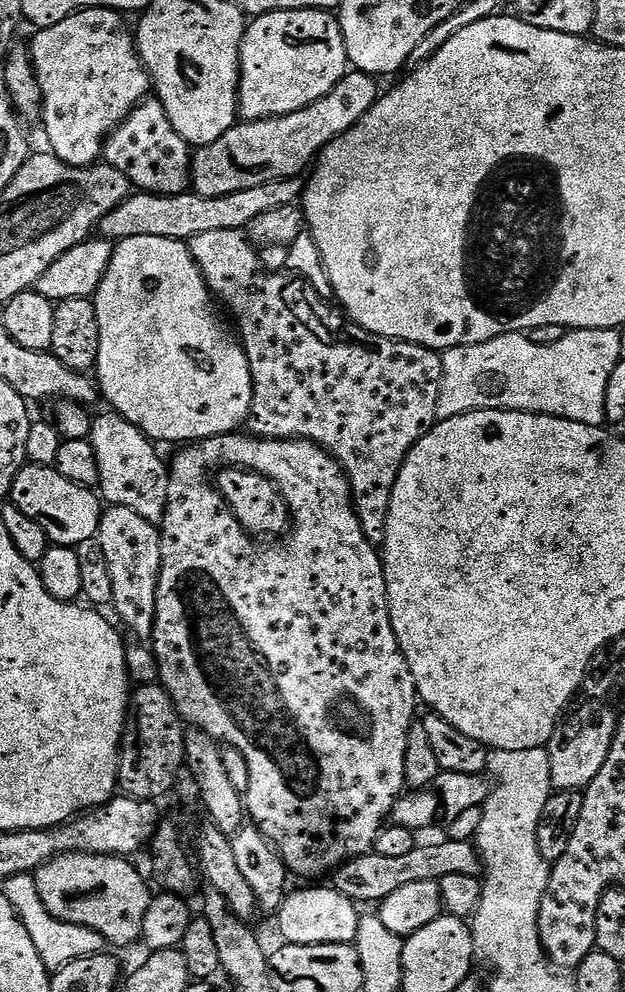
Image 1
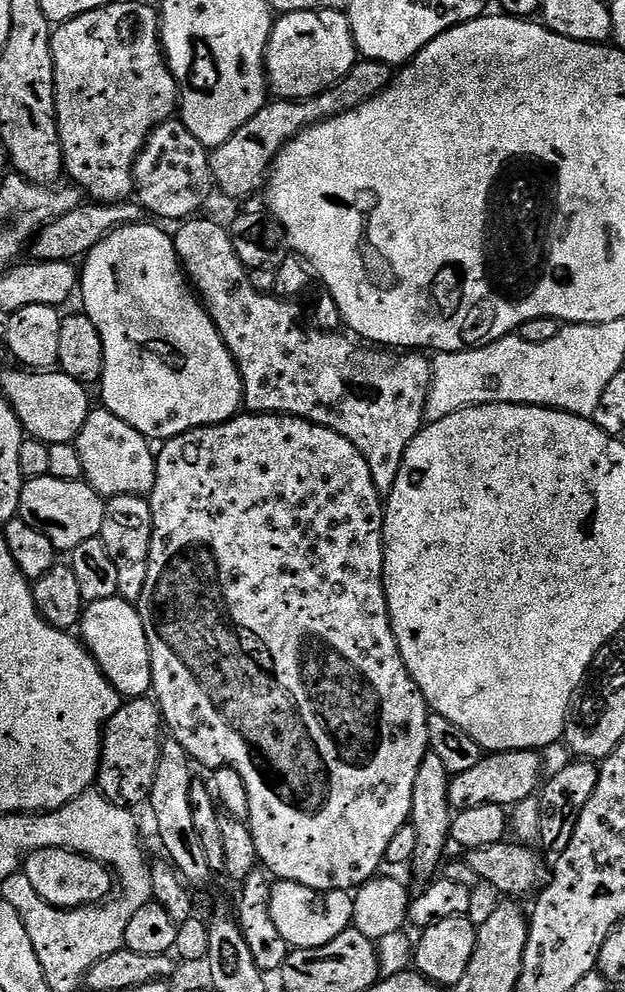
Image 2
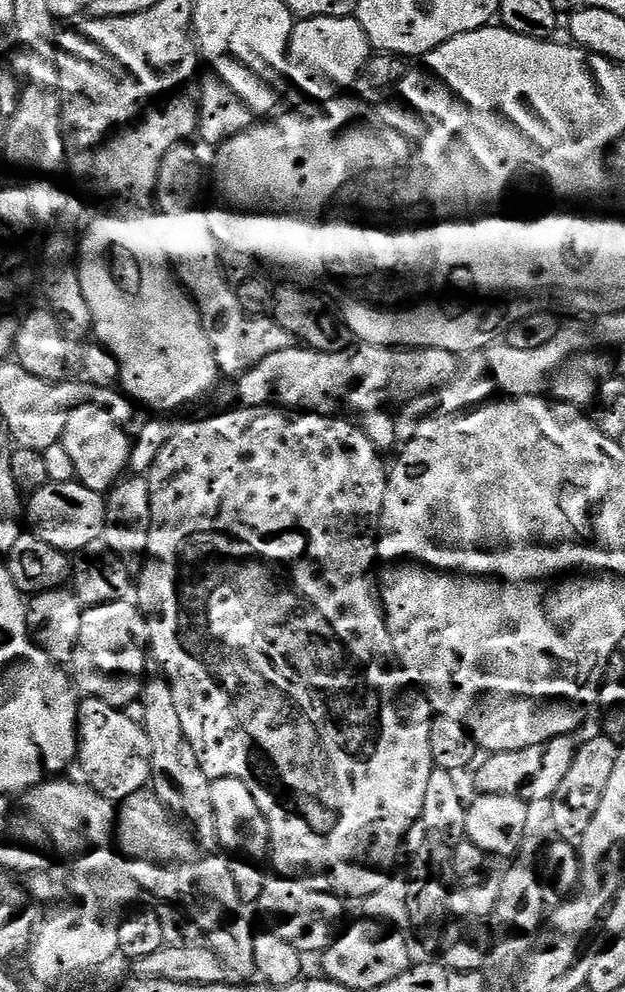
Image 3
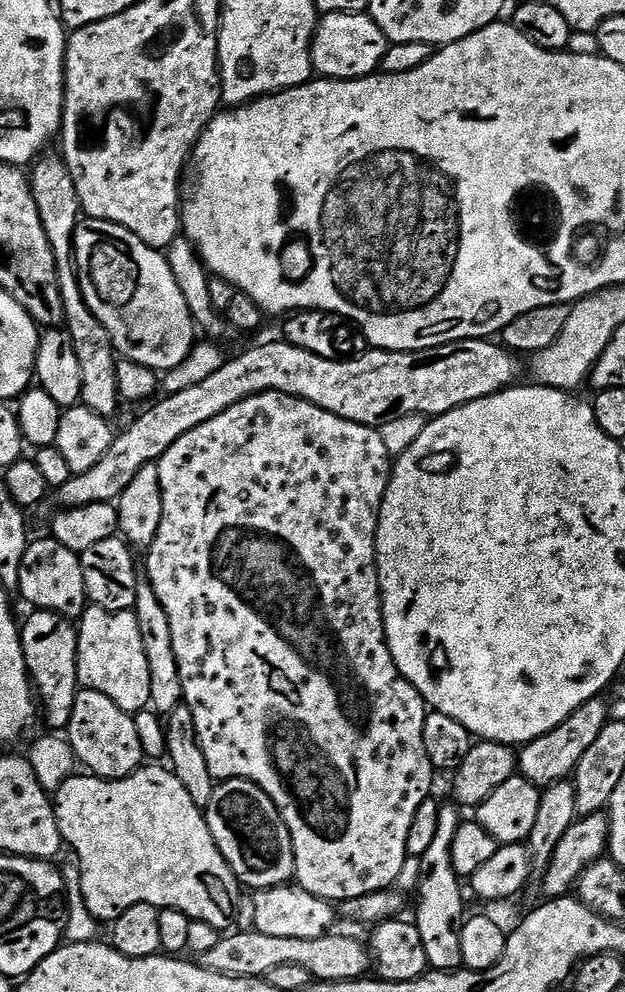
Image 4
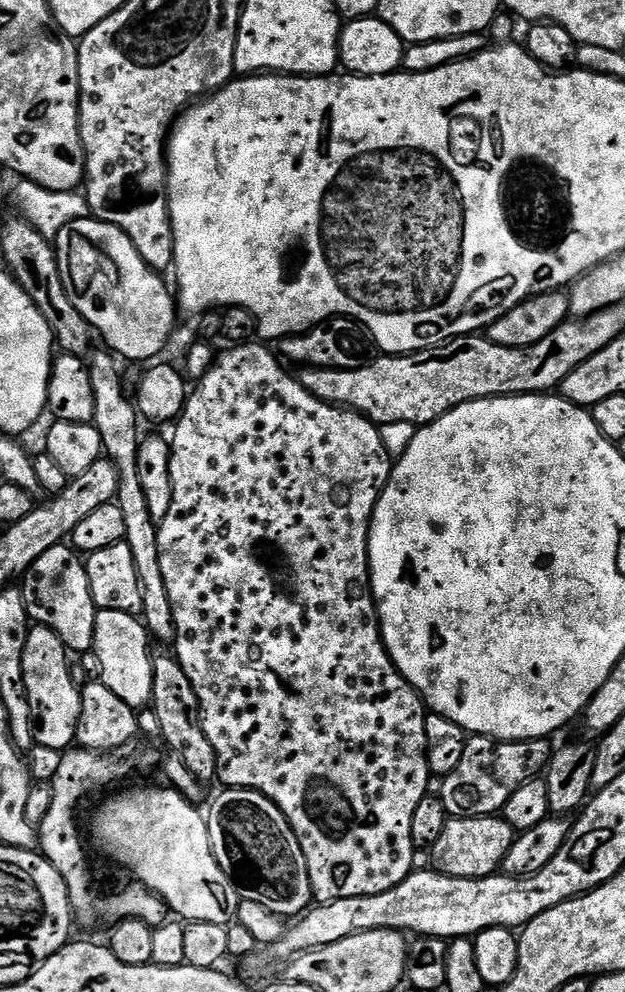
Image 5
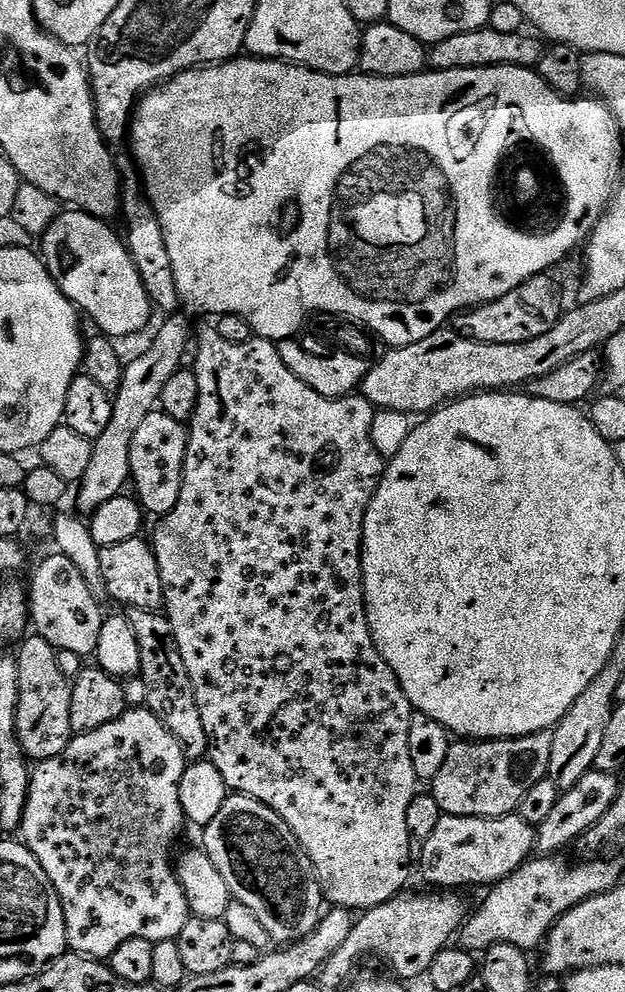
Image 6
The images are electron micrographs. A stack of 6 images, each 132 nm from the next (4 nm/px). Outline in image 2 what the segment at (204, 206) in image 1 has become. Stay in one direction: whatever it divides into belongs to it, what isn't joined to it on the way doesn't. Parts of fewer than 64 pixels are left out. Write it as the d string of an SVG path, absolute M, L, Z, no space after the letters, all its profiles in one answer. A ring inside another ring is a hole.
M84 202L79 208L70 210L70 214L62 214L54 222L50 222L37 234L30 245L30 256L34 260L46 262L80 262L87 256L98 242L102 242L114 230L125 228L131 224L139 224L145 219L146 213L139 203L121 202L119 204L102 204Z

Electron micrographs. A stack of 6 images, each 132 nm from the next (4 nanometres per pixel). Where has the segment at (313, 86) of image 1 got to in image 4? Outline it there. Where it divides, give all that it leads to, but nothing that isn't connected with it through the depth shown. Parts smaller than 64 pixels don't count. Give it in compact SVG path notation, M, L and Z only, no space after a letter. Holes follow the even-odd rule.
M326 12L319 17L316 32L312 35L312 70L317 77L326 80L360 80L364 76L373 75L380 68L389 46L386 34L382 34L371 15L363 12Z

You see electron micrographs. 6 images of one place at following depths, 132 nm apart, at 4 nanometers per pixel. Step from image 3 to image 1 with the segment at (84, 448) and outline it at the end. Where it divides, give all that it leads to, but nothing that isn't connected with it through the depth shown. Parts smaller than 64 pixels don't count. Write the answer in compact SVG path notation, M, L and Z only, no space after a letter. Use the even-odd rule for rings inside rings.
M105 411L105 416L95 417L91 421L90 443L98 466L99 495L105 505L114 508L134 510L134 514L142 514L146 522L159 526L164 521L166 510L166 490L168 489L169 465L160 461L156 453L157 445L145 436L142 430L138 430L126 418L117 416L115 412Z

